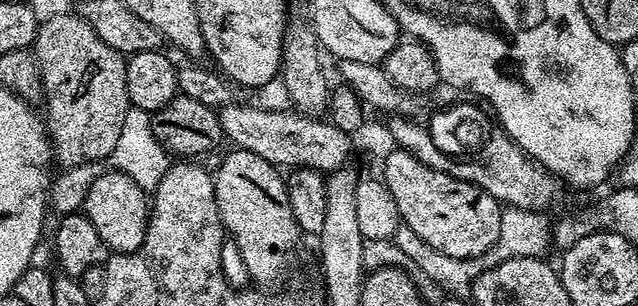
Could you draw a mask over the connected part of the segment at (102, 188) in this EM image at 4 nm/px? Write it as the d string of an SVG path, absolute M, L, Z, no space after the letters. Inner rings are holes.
M102 171L91 189L87 192L83 212L95 223L95 231L99 231L99 239L113 253L130 253L143 243L145 232L149 226L150 202L146 190L141 189L134 179L123 172Z

